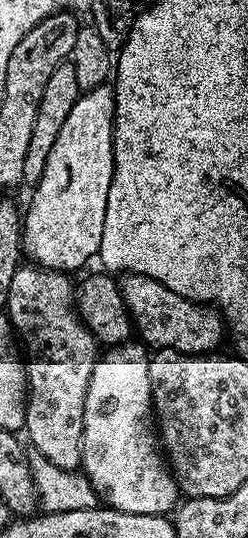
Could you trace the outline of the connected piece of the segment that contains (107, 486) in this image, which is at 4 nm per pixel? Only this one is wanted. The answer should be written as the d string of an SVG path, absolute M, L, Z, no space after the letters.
M124 344L108 349L95 363L85 396L81 470L91 482L98 497L110 509L134 514L166 515L176 509L181 491L161 453L161 446L157 441L157 430L153 425L151 381L147 367L149 358L146 353L143 355L142 345L139 345L140 347L135 345Z

